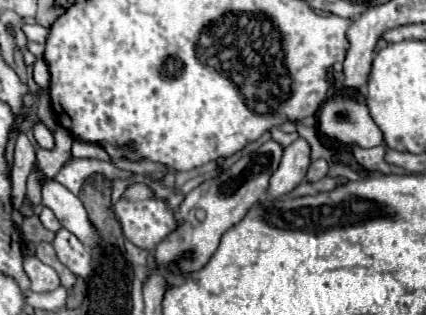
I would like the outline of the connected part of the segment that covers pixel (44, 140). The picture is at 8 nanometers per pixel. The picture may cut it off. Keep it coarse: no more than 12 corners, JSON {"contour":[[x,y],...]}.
{"contour":[[37,123],[33,135],[43,149],[53,149],[53,133]]}

